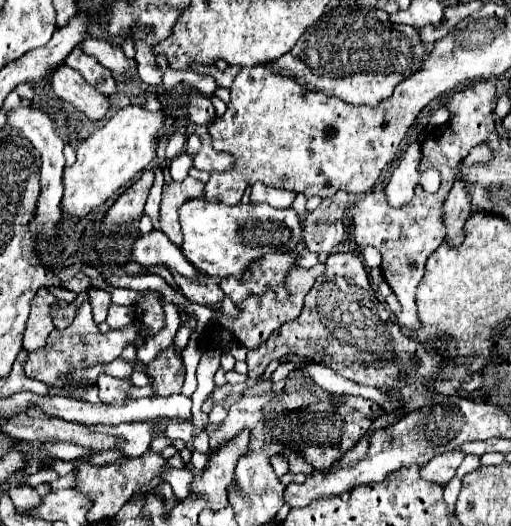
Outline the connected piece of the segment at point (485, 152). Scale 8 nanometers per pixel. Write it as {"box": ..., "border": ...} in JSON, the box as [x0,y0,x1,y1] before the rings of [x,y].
{"box":[463,143,493,167],"border":[[[481,143],[481,145],[477,145],[475,149],[471,149],[471,153],[463,159],[463,167],[473,167],[473,165],[485,165],[485,163],[489,163],[493,159],[493,151],[491,151],[491,147],[487,145],[487,143]]]}

